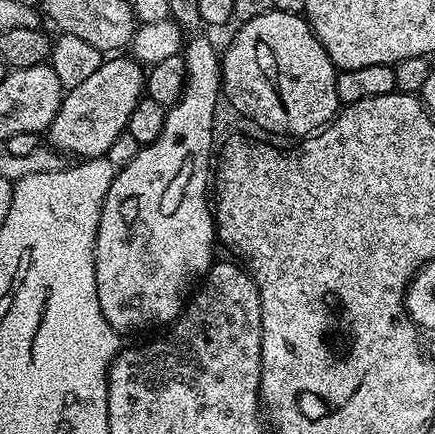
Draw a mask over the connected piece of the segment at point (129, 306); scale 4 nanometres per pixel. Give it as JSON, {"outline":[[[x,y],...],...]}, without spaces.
{"outline":[[[196,40],[191,44],[192,41],[182,52],[186,74],[188,75],[188,83],[184,86],[184,92],[180,96],[180,101],[167,109],[168,117],[162,128],[162,134],[158,136],[154,143],[141,147],[140,153],[134,158],[134,162],[130,162],[126,167],[117,171],[102,206],[100,225],[96,231],[96,285],[98,286],[98,302],[102,306],[102,314],[106,318],[106,322],[110,322],[112,329],[121,334],[132,332],[135,328],[144,328],[147,324],[171,325],[179,317],[180,313],[184,311],[186,297],[189,295],[190,289],[207,273],[208,269],[214,263],[212,243],[215,245],[218,237],[214,223],[214,212],[210,207],[209,197],[207,200],[204,195],[207,192],[209,195],[210,192],[210,165],[214,160],[214,148],[212,152],[212,128],[214,129],[214,125],[216,124],[216,109],[222,100],[220,56],[204,40]]]}

